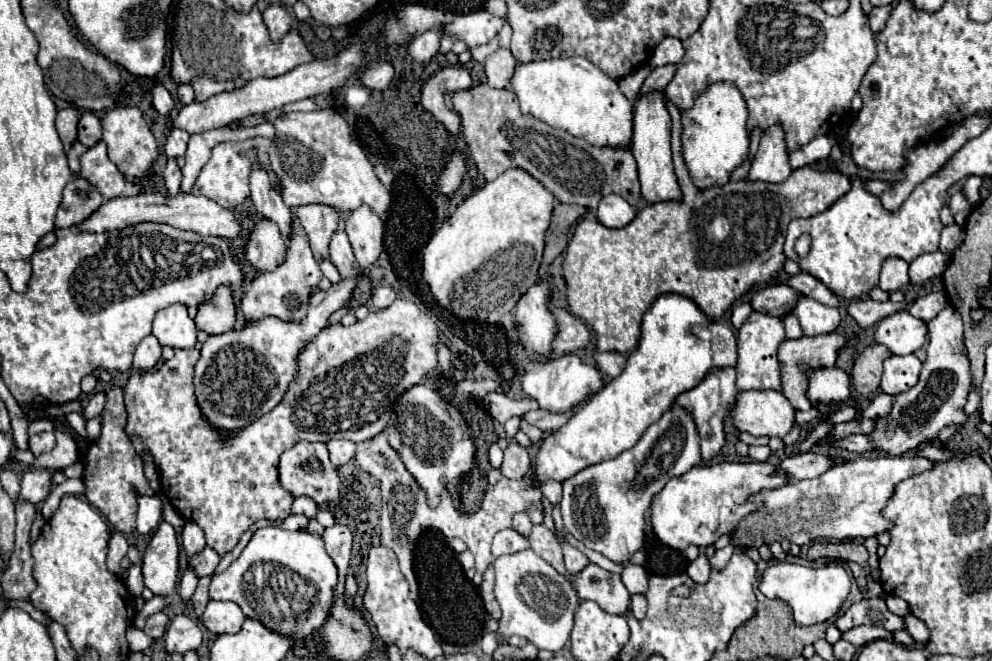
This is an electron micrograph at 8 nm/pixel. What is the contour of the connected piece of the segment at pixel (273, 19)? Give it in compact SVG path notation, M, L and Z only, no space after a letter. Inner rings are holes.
M272 3L264 11L264 23L266 23L268 31L270 31L270 37L274 41L280 41L292 27L292 15L284 5Z

